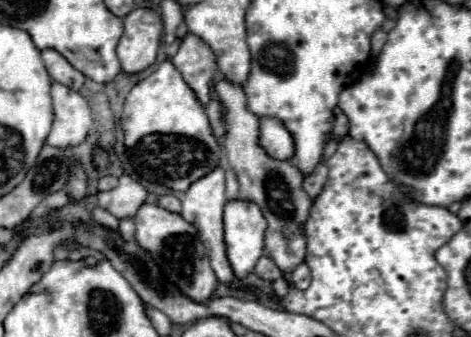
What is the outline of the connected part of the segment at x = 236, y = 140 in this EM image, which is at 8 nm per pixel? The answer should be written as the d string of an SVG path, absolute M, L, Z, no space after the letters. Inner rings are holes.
M219 79L219 83L215 85L215 93L225 105L225 155L239 181L239 199L251 201L261 207L263 217L269 223L265 229L265 253L281 269L281 273L287 273L305 259L307 241L303 227L309 217L311 199L303 189L303 175L291 161L271 159L263 151L263 147L259 147L259 117L247 111L241 85Z

